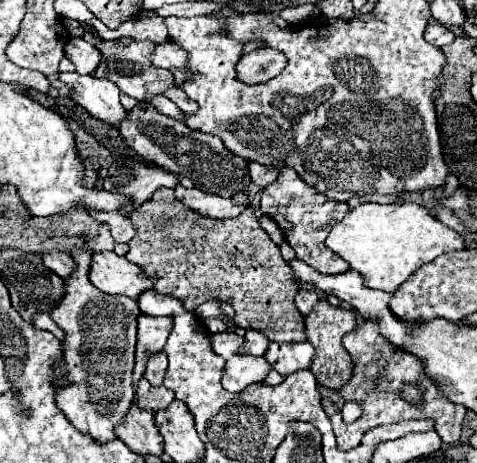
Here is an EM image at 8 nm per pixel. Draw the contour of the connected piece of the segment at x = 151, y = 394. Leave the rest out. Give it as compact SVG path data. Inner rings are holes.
M146 379L138 381L138 389L136 389L136 405L138 407L156 413L160 409L166 409L172 401L174 401L174 393L170 389L166 389L164 385L152 387L150 383L146 383Z

